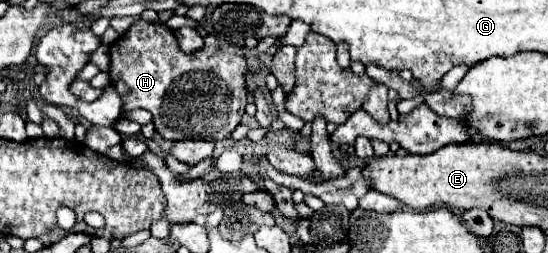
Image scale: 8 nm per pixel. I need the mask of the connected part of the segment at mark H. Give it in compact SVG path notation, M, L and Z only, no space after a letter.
M144 19L136 21L124 33L124 37L116 39L110 45L110 81L122 97L122 111L148 109L154 115L156 131L170 141L184 141L184 139L220 141L230 137L232 131L240 125L240 119L244 115L246 105L244 71L246 61L242 57L242 51L234 43L208 35L204 49L198 49L196 53L180 53L174 33L164 23L148 23Z

